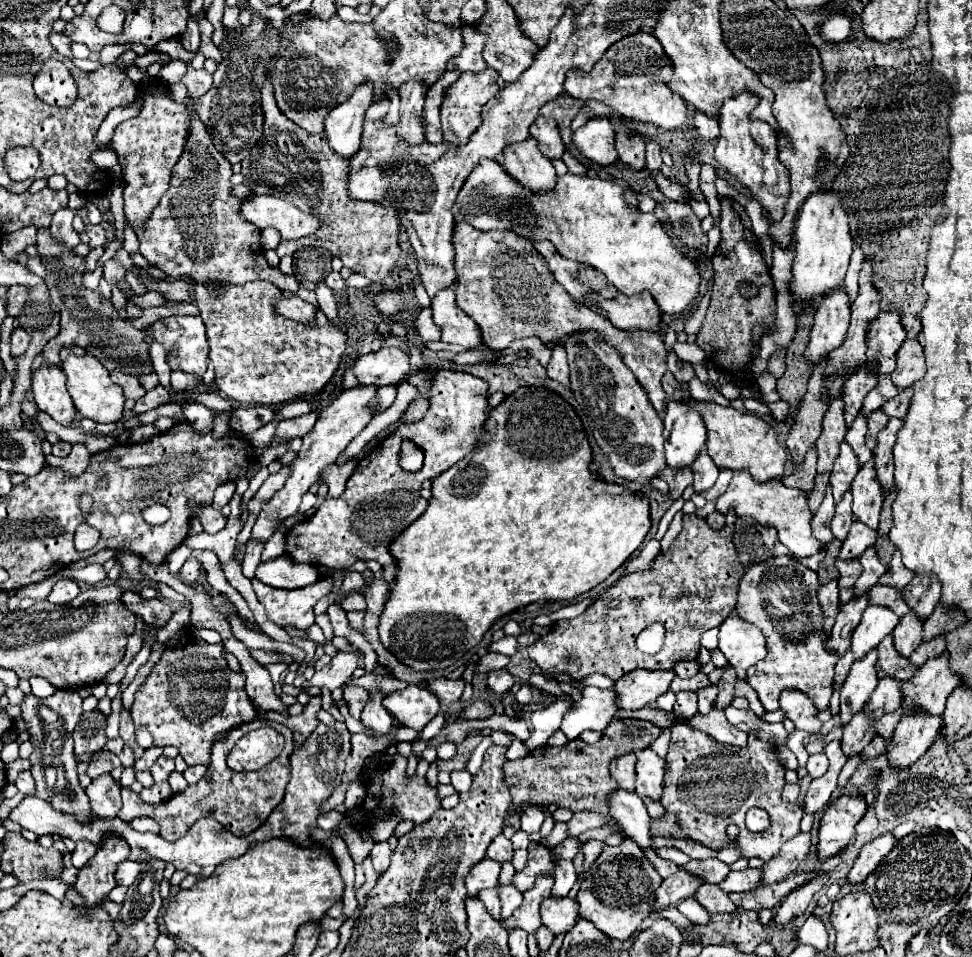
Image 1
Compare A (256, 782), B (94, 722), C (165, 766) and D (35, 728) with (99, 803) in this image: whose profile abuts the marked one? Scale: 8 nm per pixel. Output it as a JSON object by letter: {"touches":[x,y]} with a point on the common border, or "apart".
{"A":{"touches":[121,801]},"B":"apart","C":"apart","D":{"touches":[89,801]}}

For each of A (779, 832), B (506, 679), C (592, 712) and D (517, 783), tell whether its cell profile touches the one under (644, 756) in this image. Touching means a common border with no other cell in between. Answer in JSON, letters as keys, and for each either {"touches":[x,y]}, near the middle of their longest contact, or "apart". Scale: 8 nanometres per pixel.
{"A":{"touches":[663,780]},"B":"apart","C":"apart","D":{"touches":[641,748]}}

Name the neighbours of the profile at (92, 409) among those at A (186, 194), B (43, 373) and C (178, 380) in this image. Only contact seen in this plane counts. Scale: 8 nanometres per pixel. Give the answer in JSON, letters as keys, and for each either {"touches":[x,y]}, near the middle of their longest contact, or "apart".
{"A":"apart","B":{"touches":[67,389]},"C":"apart"}

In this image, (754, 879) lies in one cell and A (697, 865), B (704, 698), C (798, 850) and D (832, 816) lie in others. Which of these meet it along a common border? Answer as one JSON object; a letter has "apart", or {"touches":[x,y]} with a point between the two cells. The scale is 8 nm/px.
{"A":{"touches":[725,878]},"B":"apart","C":{"touches":[762,876]},"D":"apart"}

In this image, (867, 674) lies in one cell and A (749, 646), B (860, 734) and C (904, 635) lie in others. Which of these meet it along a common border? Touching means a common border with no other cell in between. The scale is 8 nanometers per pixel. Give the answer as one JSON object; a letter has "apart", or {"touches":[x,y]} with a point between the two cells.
{"A":"apart","B":{"touches":[852,715]},"C":"apart"}

